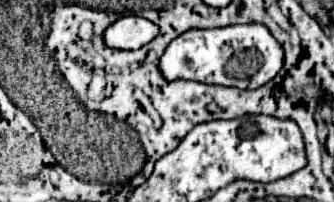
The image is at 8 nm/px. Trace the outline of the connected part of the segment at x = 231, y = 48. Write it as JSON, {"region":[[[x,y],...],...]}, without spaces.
{"region":[[[230,24],[222,28],[192,28],[176,36],[160,58],[160,70],[166,80],[196,80],[204,84],[236,86],[254,90],[270,82],[284,64],[282,46],[264,24]]]}

